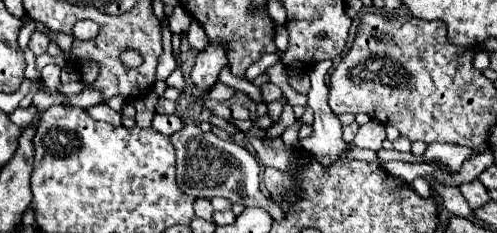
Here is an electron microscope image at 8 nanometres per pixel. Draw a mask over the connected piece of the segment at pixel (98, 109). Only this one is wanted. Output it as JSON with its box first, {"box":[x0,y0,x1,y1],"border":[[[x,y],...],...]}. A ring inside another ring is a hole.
{"box":[86,103,122,125],"border":[[[106,103],[92,105],[92,107],[88,107],[86,111],[88,111],[88,115],[90,115],[92,119],[96,119],[96,121],[106,121],[106,123],[110,123],[110,125],[120,125],[120,119],[122,119],[122,115],[116,113],[114,109],[110,109]]]}

